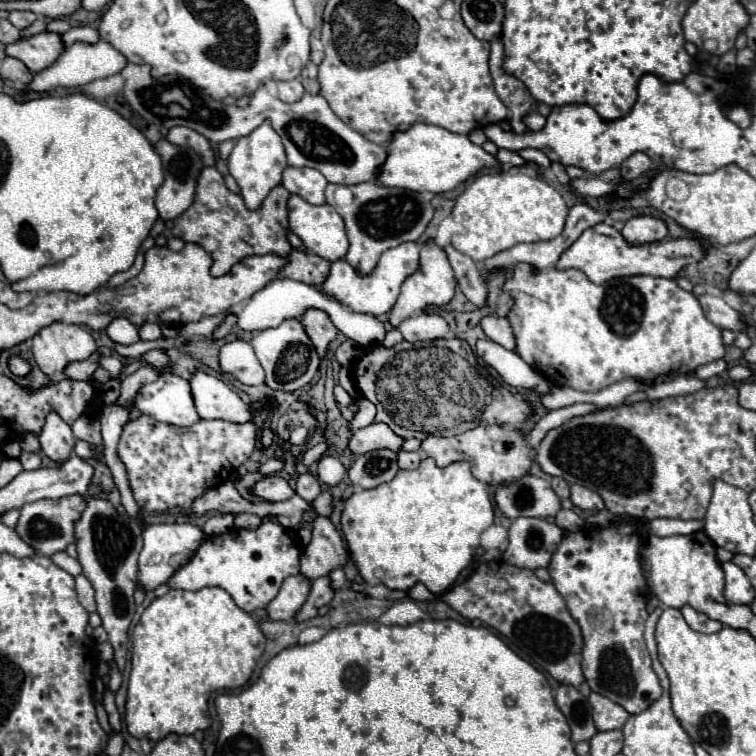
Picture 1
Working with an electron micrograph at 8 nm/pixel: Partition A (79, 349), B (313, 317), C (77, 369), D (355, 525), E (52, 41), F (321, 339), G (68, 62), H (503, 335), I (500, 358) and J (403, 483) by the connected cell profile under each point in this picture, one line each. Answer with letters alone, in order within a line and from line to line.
A
B F
C
D J
E
G
H
I

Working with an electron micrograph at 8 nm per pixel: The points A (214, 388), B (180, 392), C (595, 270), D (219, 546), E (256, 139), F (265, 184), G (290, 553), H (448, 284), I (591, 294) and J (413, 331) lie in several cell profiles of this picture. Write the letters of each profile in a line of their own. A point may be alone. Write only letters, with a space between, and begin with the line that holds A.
A
B
C
D G
E F
H
I
J

